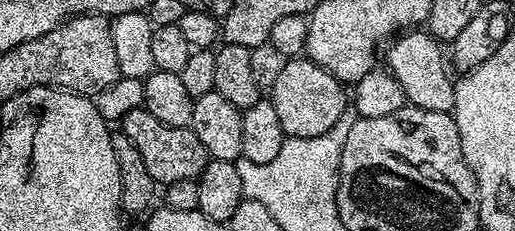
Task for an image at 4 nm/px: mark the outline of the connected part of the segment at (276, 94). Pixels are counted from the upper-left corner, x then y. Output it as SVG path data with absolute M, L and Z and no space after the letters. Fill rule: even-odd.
M300 55L288 59L285 67L281 67L281 75L277 75L277 83L273 83L269 91L269 100L273 107L277 107L277 119L281 119L287 137L312 137L325 135L325 131L329 131L329 127L333 127L349 108L349 93L343 89L346 89L344 82Z

